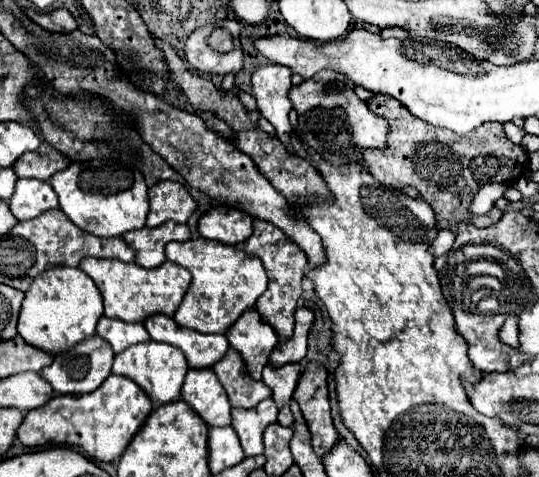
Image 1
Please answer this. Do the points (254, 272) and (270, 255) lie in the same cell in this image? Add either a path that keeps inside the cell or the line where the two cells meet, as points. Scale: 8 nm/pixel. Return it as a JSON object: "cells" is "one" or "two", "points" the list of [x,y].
{"cells":"two","points":[[245,251],[261,259],[268,276],[267,289],[257,298],[254,308]]}

